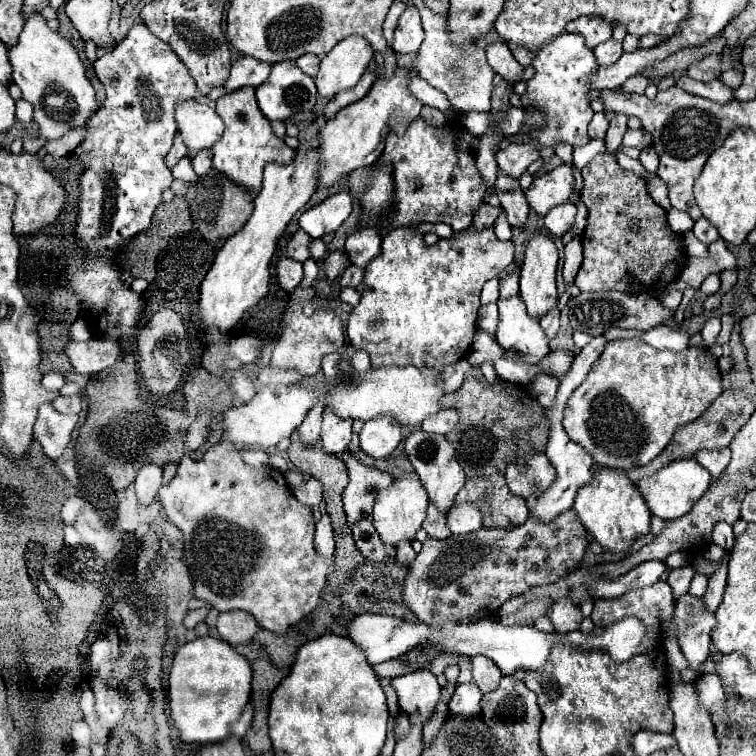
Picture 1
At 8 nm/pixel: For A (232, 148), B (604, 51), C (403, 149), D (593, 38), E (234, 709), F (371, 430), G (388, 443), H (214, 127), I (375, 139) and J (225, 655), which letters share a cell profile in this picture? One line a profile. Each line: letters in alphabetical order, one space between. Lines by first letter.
A
B
C
D
E J
F G
H
I

